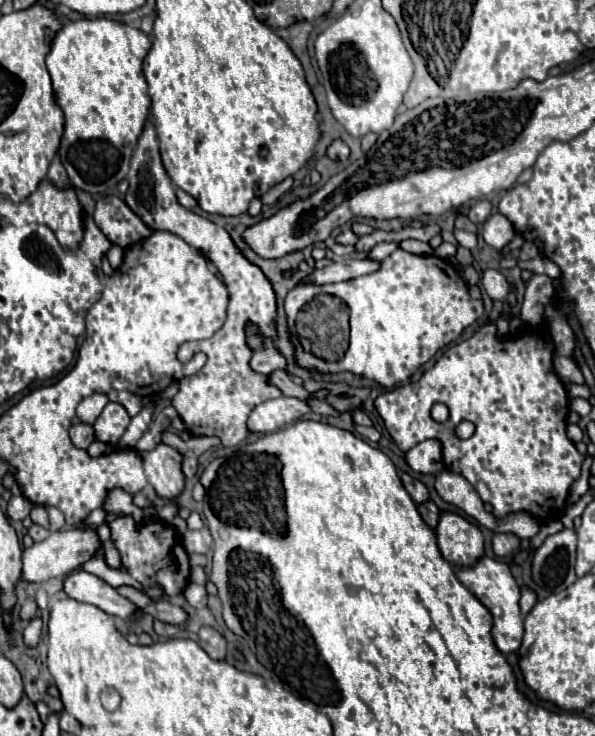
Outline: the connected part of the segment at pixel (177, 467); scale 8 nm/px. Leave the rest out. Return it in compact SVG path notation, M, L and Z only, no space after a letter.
M163 442L157 444L153 450L145 452L143 468L161 498L175 498L181 494L185 476L181 472L181 454L175 448Z

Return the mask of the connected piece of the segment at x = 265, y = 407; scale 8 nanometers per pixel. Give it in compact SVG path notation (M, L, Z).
M279 396L275 400L267 400L259 404L253 414L249 416L249 430L251 432L275 432L279 428L285 428L297 420L301 420L305 414L309 414L311 408L305 400Z

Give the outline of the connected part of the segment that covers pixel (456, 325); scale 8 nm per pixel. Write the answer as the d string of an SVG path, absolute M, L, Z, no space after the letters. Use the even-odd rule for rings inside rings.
M399 248L381 262L377 272L369 276L323 286L295 286L287 294L285 310L299 367L321 374L347 370L363 374L381 386L393 388L431 360L437 350L449 346L451 342L453 344L463 330L483 314L483 302L471 298L468 285L448 261L431 255L417 256ZM317 294L339 296L349 306L349 348L336 362L306 352L297 337L297 312Z

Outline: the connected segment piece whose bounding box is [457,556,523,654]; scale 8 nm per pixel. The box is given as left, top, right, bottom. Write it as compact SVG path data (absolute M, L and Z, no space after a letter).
M483 556L473 568L457 570L457 578L491 612L491 616L493 616L493 640L495 640L497 648L503 654L519 650L521 638L523 638L523 618L521 618L521 612L519 612L521 590L519 590L517 582L511 574L509 564Z

